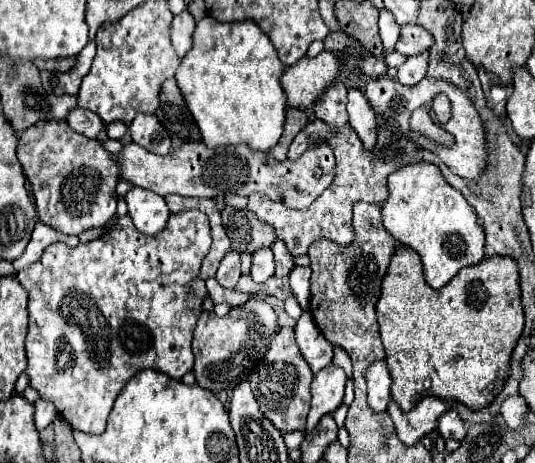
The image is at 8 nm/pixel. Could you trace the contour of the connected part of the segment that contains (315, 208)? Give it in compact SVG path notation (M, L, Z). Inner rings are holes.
M341 81L329 85L327 91L323 91L323 95L319 97L319 101L313 105L315 117L321 119L331 129L331 135L329 137L311 137L309 147L319 145L319 143L331 145L331 151L337 157L335 159L337 165L335 165L335 177L333 177L331 185L309 207L291 209L285 203L271 201L271 199L263 197L261 193L249 195L247 207L261 221L269 223L275 229L277 239L285 241L285 245L293 257L305 255L309 245L321 237L325 237L333 243L339 243L339 245L349 245L355 239L355 231L351 225L353 203L369 201L369 203L381 205L389 195L387 193L387 177L391 173L395 173L397 169L419 159L415 153L421 151L421 145L417 145L413 139L409 139L409 135L401 135L399 129L395 129L395 121L379 121L377 143L375 143L373 151L365 151L361 139L357 137L357 133L349 125L345 107L347 107L347 87Z

